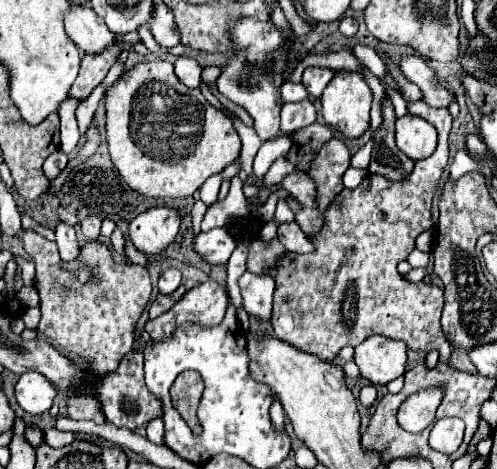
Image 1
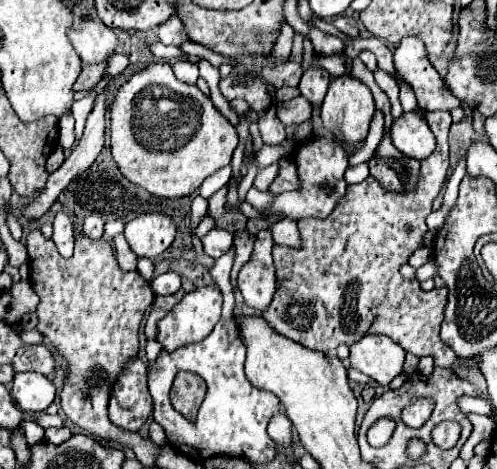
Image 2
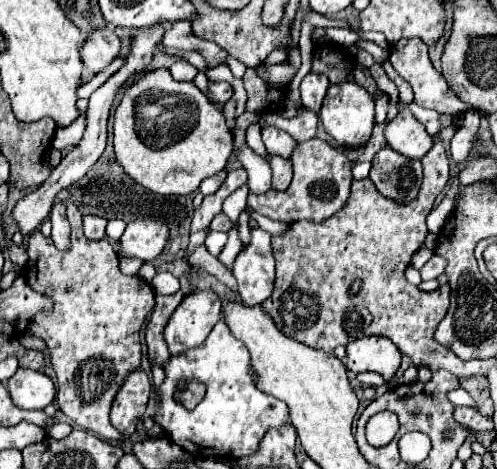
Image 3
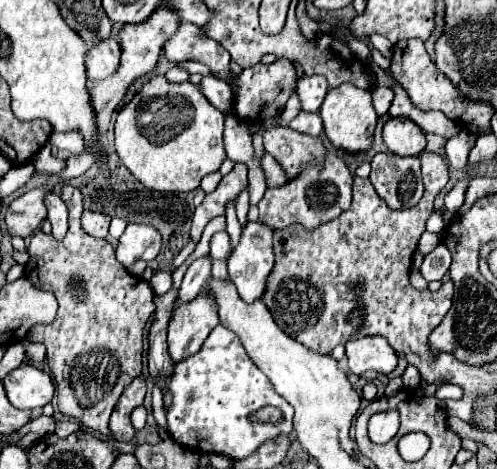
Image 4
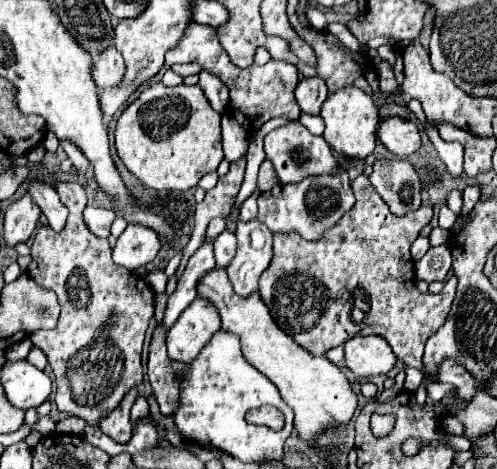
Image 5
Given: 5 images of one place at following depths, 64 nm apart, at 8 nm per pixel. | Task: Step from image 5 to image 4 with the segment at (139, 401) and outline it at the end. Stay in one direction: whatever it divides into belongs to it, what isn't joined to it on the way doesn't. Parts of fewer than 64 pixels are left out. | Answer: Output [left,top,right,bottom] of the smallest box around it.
[131,405,147,431]

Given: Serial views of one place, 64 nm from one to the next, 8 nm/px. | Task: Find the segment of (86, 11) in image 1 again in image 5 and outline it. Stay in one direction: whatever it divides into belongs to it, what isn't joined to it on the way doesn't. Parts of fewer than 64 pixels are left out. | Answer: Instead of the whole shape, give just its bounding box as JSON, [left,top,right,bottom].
[92,46,124,90]

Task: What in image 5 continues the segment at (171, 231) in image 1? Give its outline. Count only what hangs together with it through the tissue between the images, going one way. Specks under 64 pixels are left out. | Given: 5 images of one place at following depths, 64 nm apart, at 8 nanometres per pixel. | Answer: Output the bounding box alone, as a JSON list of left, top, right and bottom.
[112,224,162,272]

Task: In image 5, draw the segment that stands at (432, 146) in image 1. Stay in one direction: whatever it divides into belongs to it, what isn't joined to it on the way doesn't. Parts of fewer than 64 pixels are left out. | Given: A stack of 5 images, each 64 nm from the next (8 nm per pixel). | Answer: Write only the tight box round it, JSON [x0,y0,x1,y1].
[378,116,420,156]

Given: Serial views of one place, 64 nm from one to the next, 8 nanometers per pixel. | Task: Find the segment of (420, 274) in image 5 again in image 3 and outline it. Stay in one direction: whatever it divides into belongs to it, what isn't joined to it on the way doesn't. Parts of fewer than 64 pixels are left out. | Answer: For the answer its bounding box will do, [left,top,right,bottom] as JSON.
[420,254,446,280]

